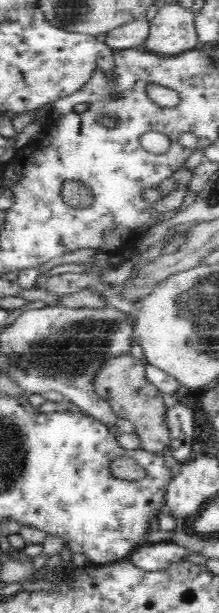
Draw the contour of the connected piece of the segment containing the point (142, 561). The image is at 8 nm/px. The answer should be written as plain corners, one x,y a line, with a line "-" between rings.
151,543
134,551
128,561
136,568
152,572
182,561
182,557
187,554
190,552
174,543

